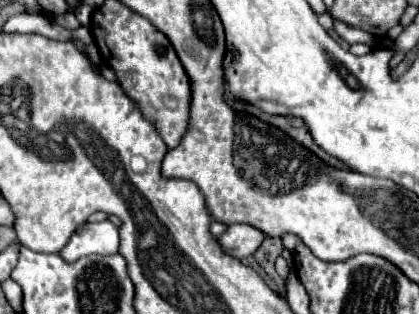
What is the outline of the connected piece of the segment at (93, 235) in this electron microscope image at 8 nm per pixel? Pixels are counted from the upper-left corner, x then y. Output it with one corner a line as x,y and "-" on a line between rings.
110,220
104,222
86,222
82,228
78,228
68,244
60,250
60,256
66,262
76,262
90,254
110,256
118,254
120,246
120,230

